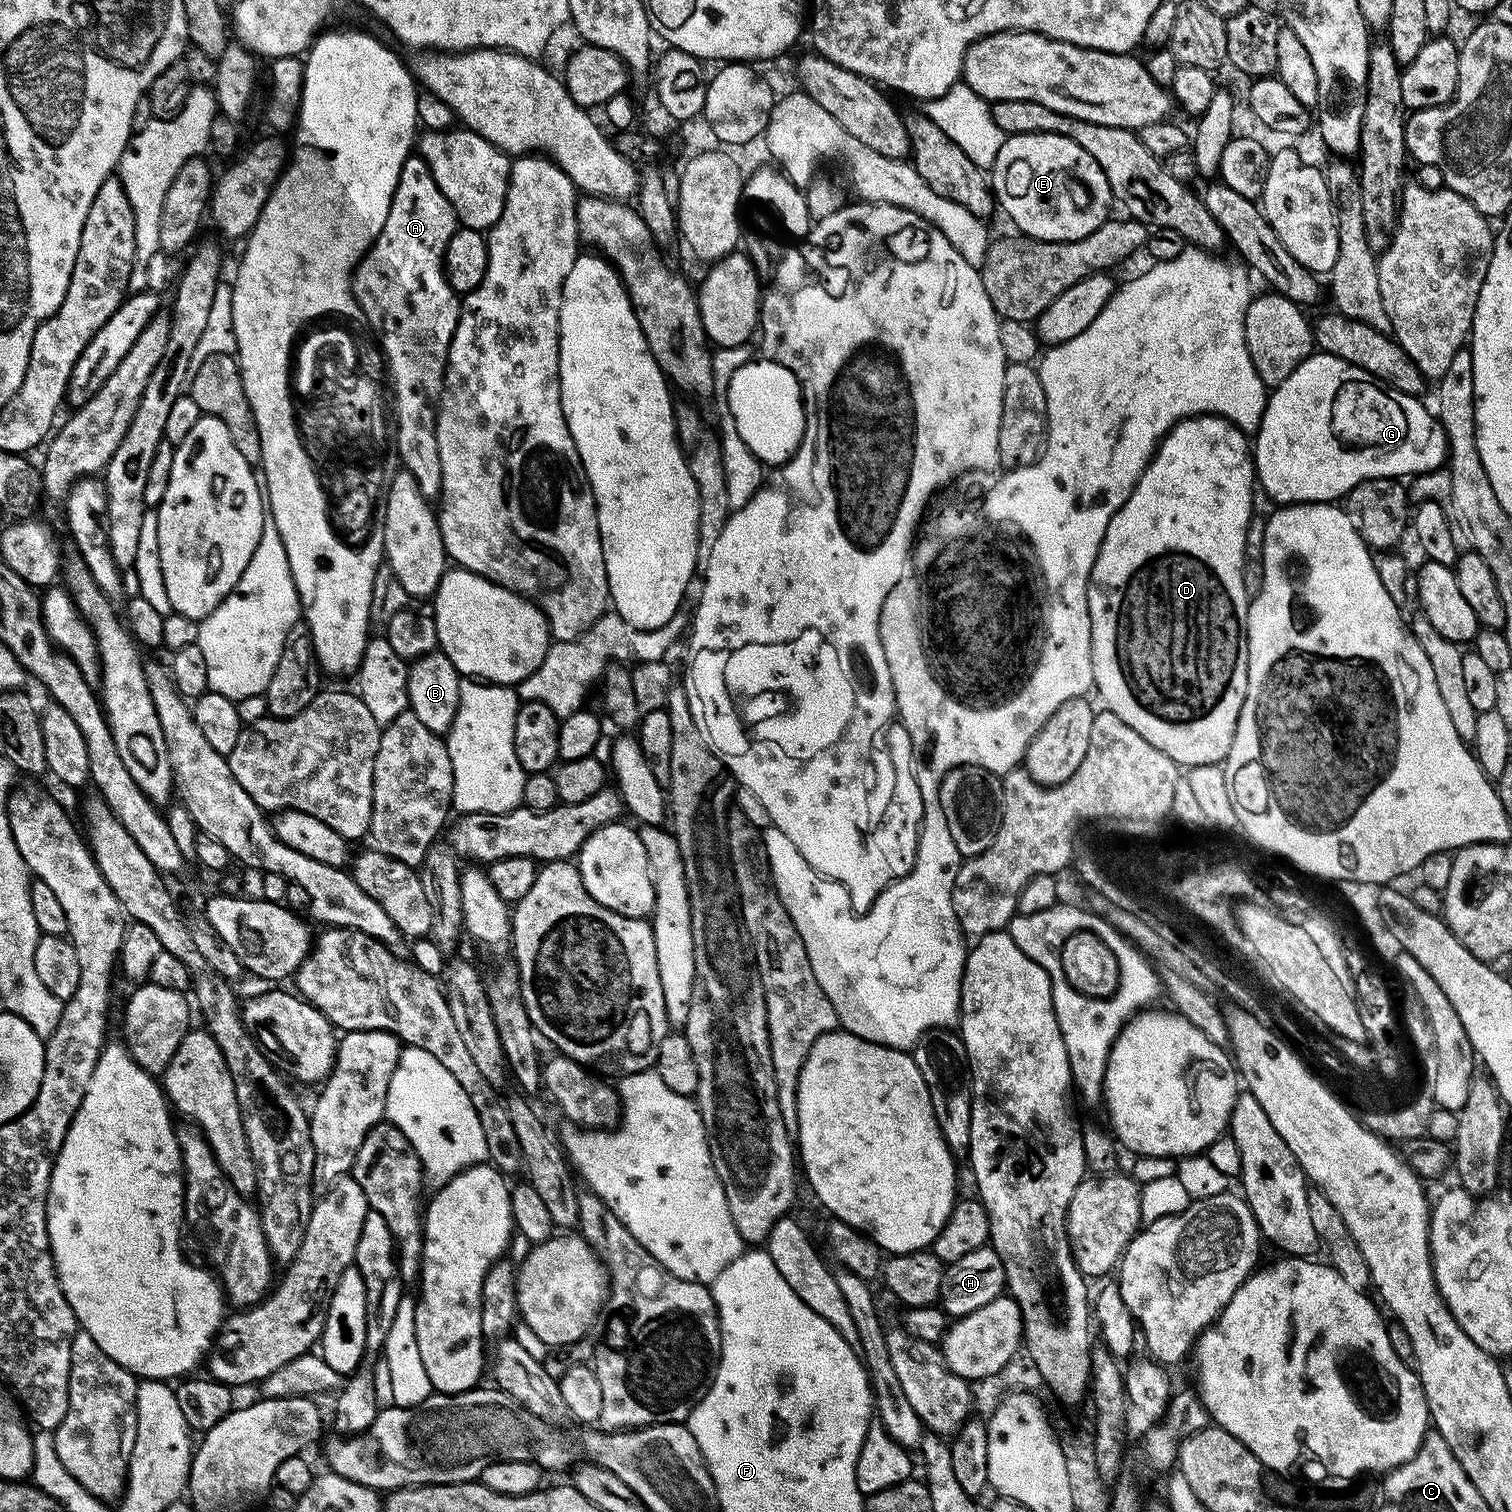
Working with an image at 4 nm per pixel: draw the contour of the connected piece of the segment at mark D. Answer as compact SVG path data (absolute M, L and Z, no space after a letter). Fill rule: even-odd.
M1205 414L1203 416L1189 416L1187 420L1180 420L1167 434L1164 435L1157 448L1155 456L1148 461L1147 470L1140 475L1140 480L1133 488L1130 498L1121 506L1110 518L1110 526L1106 526L1106 534L1100 543L1100 549L1096 555L1094 566L1090 570L1088 579L1088 613L1090 614L1090 638L1092 639L1092 679L1094 681L1095 691L1100 691L1100 696L1104 699L1103 707L1107 711L1118 714L1130 730L1138 730L1150 746L1162 750L1177 764L1177 766L1202 766L1203 764L1220 764L1228 757L1230 746L1234 742L1234 730L1238 726L1238 714L1242 710L1242 702L1246 698L1246 682L1248 681L1248 606L1250 599L1246 594L1246 588L1243 585L1243 566L1246 559L1244 552L1244 539L1248 536L1248 519L1252 516L1252 486L1254 488L1254 465L1253 457L1250 455L1250 440L1240 429L1235 428L1231 420L1224 420L1220 416Z

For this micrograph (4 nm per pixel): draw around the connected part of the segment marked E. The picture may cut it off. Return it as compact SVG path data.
M1031 132L1018 134L1005 139L1002 150L998 150L998 158L990 165L990 183L997 205L1021 228L1025 237L1034 240L1077 240L1086 238L1104 221L1109 219L1108 203L1113 203L1114 197L1106 182L1106 174L1102 174L1102 166L1065 136L1049 132Z

